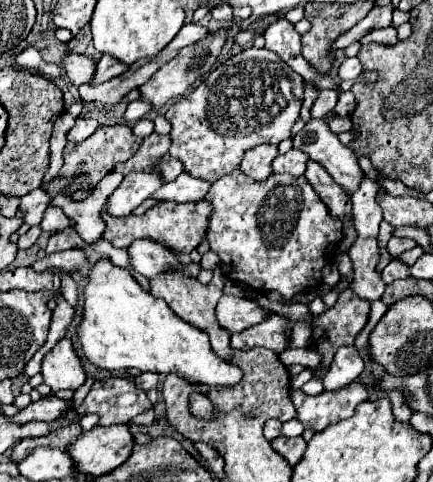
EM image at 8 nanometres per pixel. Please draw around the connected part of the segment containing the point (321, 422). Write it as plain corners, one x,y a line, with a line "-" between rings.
352,383
340,391
324,391
320,395
304,395
300,389
290,391
290,399
298,411
300,423
306,429
324,431
328,425
352,417
358,403
368,399
368,391
362,383

